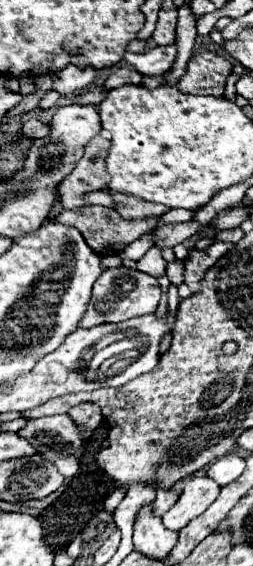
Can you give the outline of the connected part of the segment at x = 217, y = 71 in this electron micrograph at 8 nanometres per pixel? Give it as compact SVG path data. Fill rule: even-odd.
M212 51L196 53L190 63L184 79L176 85L178 91L190 95L212 95L222 97L226 79L232 73L232 61L220 57Z

